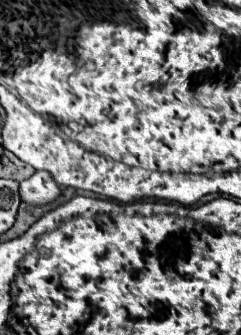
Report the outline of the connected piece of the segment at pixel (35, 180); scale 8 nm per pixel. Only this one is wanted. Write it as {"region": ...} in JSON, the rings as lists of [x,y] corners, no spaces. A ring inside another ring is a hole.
{"region":[[[36,172],[28,180],[20,182],[20,200],[30,206],[52,204],[60,194],[60,184],[56,184],[48,172]]]}

